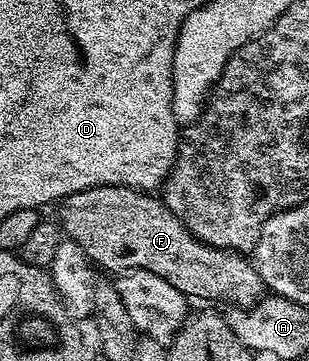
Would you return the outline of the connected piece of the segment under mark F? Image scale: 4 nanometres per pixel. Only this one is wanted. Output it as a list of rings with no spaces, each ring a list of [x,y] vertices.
[[[95,186],[82,192],[74,192],[63,199],[64,211],[58,215],[63,233],[71,241],[78,243],[86,256],[97,267],[115,272],[145,270],[154,272],[154,276],[162,276],[166,284],[174,284],[178,292],[189,300],[209,298],[212,302],[229,302],[232,308],[251,308],[265,297],[266,287],[262,276],[256,270],[255,261],[251,257],[240,254],[237,250],[214,248],[210,244],[200,242],[170,212],[170,208],[155,193],[135,190],[129,186]]]

